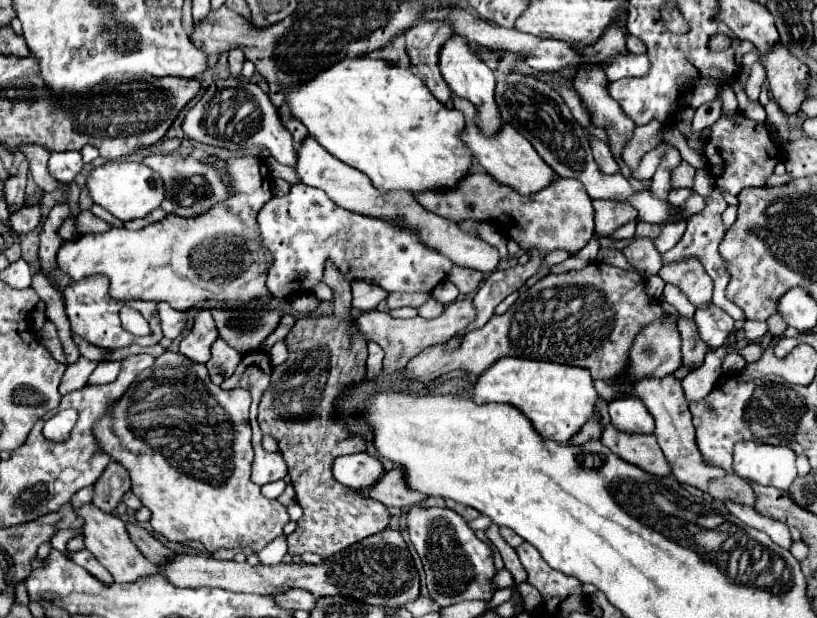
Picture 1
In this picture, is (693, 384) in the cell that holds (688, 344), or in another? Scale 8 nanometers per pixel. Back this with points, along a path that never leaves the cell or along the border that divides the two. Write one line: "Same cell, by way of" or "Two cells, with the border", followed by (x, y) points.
Two cells, with the border (691, 371), (696, 370), (697, 367), (700, 367), (704, 363), (707, 351)

